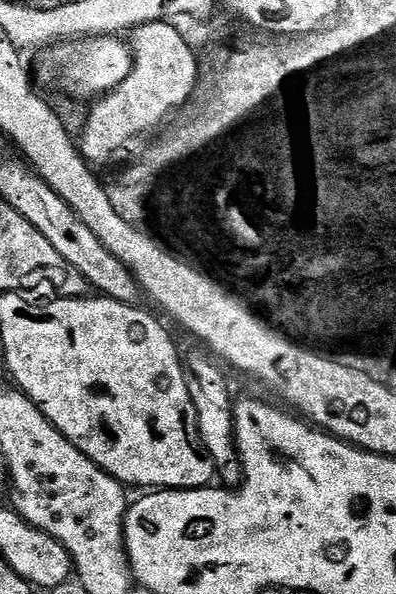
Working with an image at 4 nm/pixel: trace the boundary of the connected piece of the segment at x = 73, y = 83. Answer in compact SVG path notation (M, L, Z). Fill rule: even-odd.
M90 36L80 40L65 40L60 44L54 44L44 51L41 63L35 68L35 78L45 86L58 86L65 94L74 94L77 98L96 99L98 96L115 91L117 86L123 84L133 66L133 53L130 47L120 42L117 36Z

